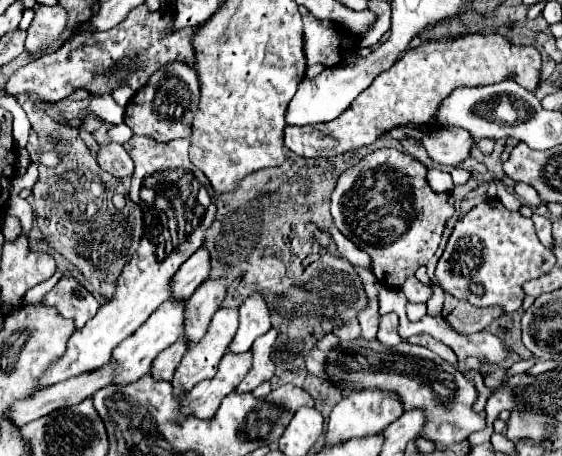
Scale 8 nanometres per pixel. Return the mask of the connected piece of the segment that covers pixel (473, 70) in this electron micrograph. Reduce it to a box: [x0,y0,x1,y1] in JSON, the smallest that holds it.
[284,35,541,157]

